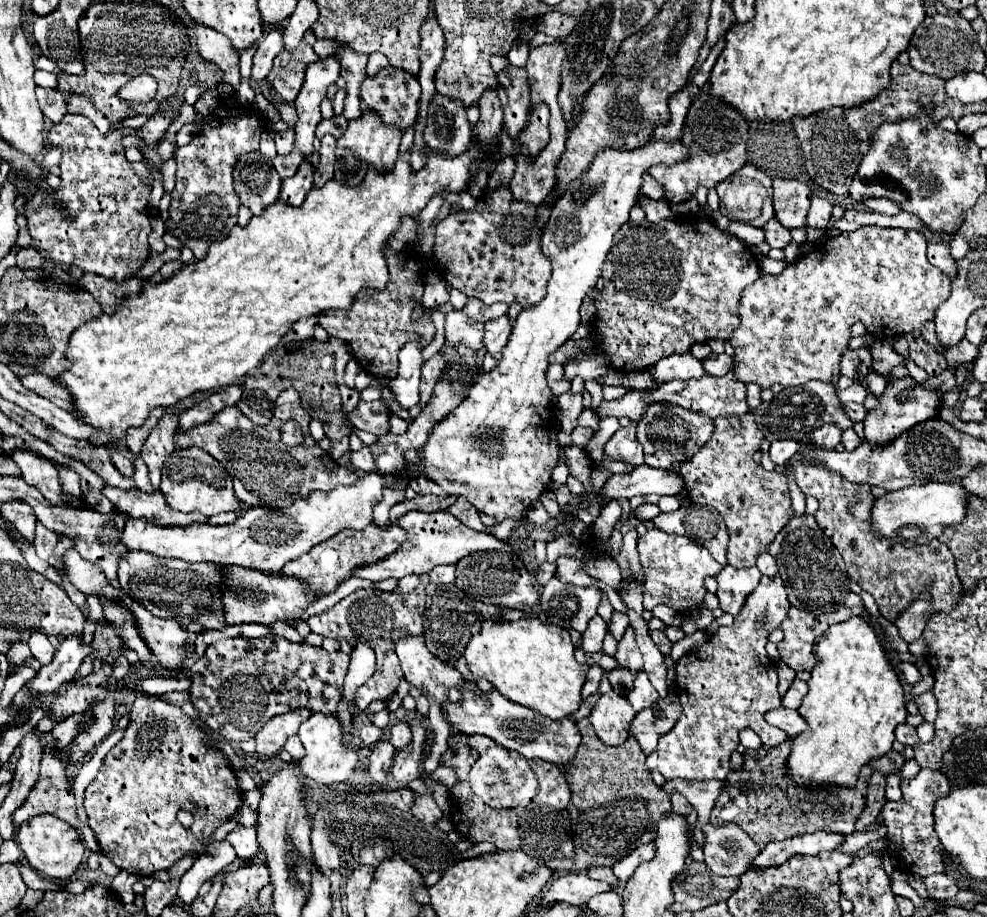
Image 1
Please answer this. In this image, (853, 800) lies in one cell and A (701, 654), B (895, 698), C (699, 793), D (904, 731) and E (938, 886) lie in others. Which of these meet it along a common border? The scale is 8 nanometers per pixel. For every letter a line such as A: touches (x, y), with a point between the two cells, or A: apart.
A: touches (777, 744)
B: touches (817, 786)
C: touches (716, 800)
D: apart
E: apart

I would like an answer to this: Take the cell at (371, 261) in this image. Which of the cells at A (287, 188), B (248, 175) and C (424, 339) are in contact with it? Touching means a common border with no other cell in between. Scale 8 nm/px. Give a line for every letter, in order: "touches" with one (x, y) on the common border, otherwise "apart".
A: touches (296, 206)
B: touches (266, 209)
C: touches (366, 287)

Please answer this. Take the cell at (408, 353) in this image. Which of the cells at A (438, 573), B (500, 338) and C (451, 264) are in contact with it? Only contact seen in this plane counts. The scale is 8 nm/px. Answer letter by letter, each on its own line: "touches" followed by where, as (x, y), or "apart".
A: apart
B: apart
C: apart

